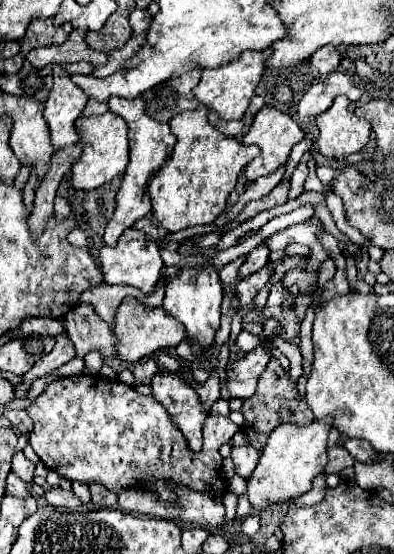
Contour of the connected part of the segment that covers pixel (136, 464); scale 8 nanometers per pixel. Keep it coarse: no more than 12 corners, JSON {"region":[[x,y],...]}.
{"region":[[56,379],[26,409],[48,469],[112,493],[224,497],[207,417],[196,453],[154,397]]}

